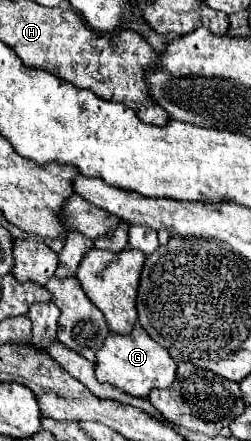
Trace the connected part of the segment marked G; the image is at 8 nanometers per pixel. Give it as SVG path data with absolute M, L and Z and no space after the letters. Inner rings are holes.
M139 324L129 334L109 334L103 348L97 352L95 376L99 382L109 382L131 396L149 396L153 388L169 388L175 380L177 364L165 348L161 348Z

